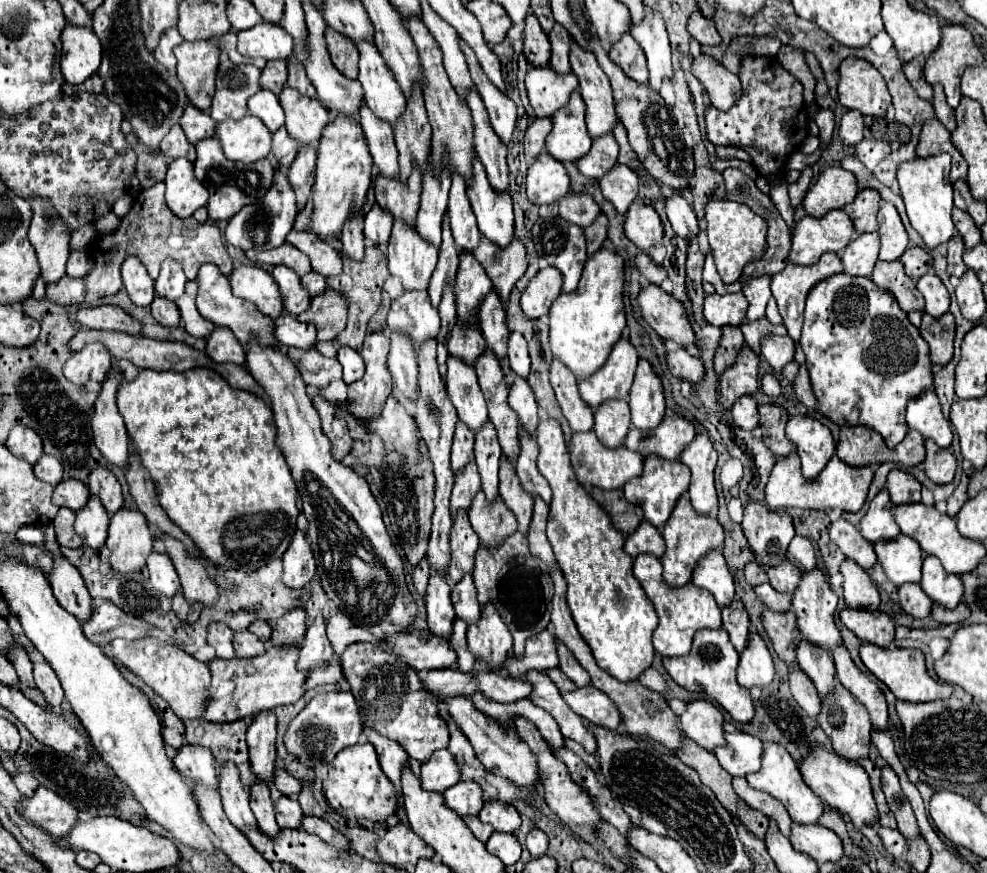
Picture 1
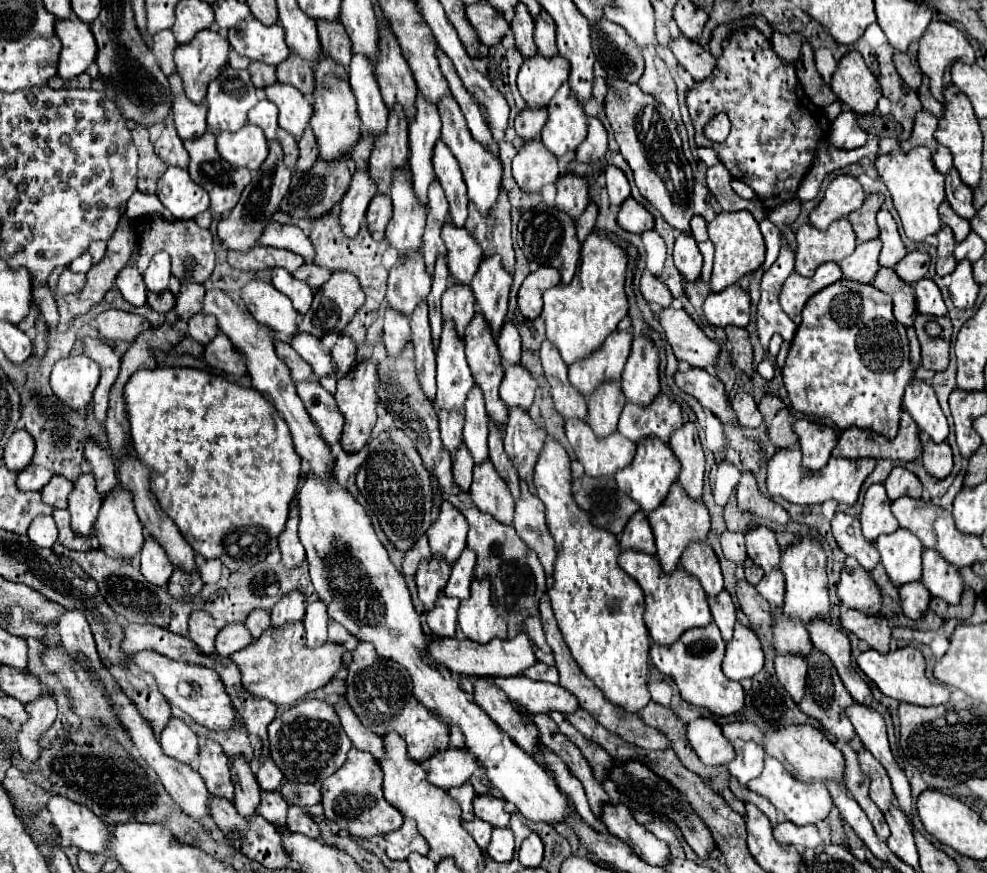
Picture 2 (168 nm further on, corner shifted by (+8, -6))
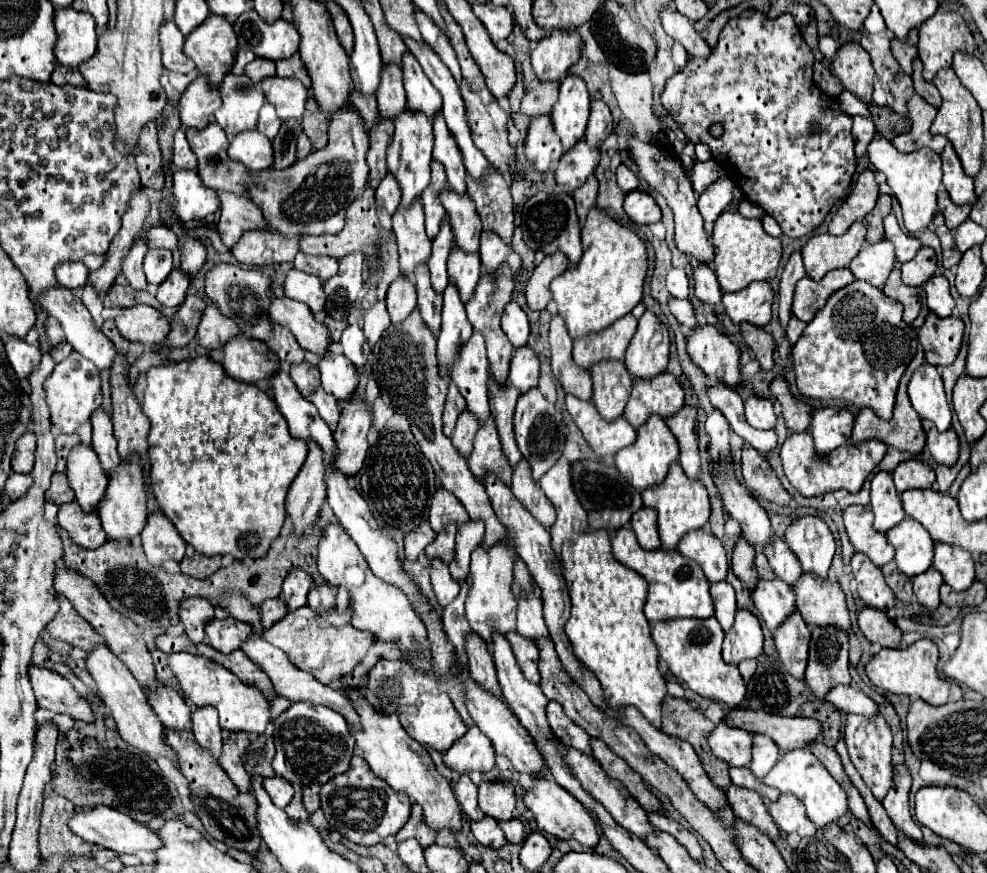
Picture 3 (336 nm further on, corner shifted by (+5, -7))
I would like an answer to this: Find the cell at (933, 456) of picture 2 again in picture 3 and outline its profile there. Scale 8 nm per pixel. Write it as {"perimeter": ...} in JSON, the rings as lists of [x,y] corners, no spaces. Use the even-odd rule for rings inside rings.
{"perimeter":[[[923,421],[923,429],[927,435],[927,449],[931,453],[931,457],[941,463],[941,465],[955,465],[957,457],[959,457],[959,439],[955,435],[953,429],[939,433],[937,427],[933,427],[933,423]]]}

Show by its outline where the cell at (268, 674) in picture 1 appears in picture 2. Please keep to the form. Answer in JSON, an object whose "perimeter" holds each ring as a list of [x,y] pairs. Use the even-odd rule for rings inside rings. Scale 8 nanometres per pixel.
{"perimeter":[[[286,622],[278,628],[270,626],[258,640],[246,646],[246,650],[232,654],[230,658],[242,672],[244,688],[258,698],[268,698],[274,704],[290,706],[302,700],[308,692],[326,686],[344,666],[346,648],[338,642],[326,642],[320,648],[310,650],[302,634],[302,622]]]}

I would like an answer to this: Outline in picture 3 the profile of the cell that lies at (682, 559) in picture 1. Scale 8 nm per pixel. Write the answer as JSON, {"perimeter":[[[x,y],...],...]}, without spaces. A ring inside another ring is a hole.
{"perimeter":[[[673,463],[673,467],[669,467],[669,473],[661,485],[643,491],[641,497],[643,505],[655,509],[659,515],[659,537],[661,537],[661,549],[665,551],[675,551],[681,537],[689,531],[703,529],[703,525],[709,521],[711,515],[707,489],[701,485],[701,481],[691,481],[689,477],[685,477],[679,463]]]}

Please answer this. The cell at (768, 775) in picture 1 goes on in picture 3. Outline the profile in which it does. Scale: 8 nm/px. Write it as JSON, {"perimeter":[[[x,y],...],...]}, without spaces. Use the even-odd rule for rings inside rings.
{"perimeter":[[[789,751],[779,757],[779,761],[773,765],[773,769],[763,777],[763,783],[769,787],[775,787],[779,793],[795,795],[807,809],[807,817],[817,825],[825,827],[831,821],[837,821],[847,811],[847,795],[841,789],[841,785],[817,763],[815,755],[811,751]]]}

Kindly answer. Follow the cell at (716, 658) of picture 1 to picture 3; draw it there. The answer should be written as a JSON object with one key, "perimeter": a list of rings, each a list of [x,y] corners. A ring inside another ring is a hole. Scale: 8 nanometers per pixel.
{"perimeter":[[[715,617],[709,619],[677,619],[673,623],[657,623],[651,631],[653,641],[659,649],[659,659],[669,665],[669,671],[683,681],[691,691],[699,693],[705,699],[717,701],[735,709],[745,699],[745,683],[739,675],[739,669],[725,665],[721,659],[723,629]]]}

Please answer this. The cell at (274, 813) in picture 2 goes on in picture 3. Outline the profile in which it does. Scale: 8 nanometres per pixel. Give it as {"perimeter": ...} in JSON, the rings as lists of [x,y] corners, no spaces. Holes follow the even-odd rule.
{"perimeter":[[[273,777],[273,779],[265,779],[263,781],[263,787],[265,791],[269,793],[271,801],[279,807],[279,809],[285,809],[293,797],[293,785],[287,781],[287,779],[281,779],[281,777]]]}

